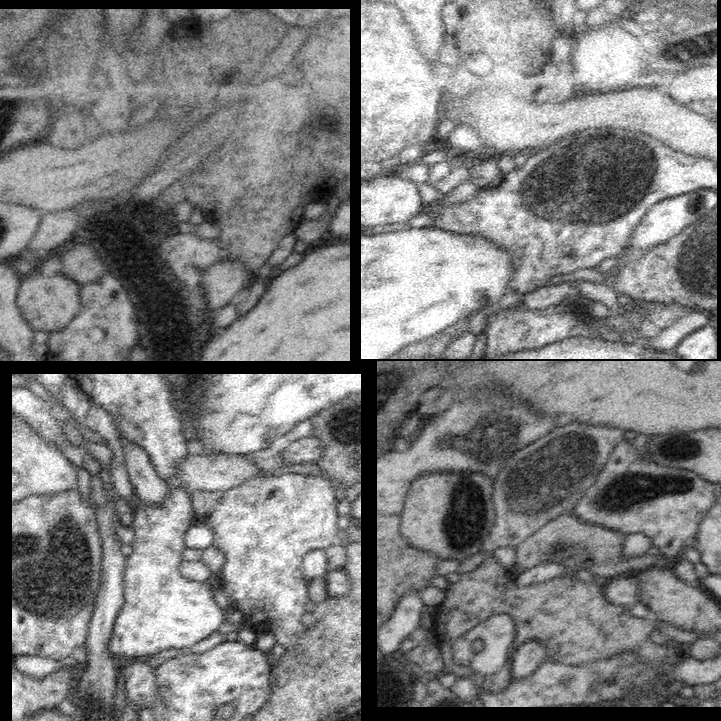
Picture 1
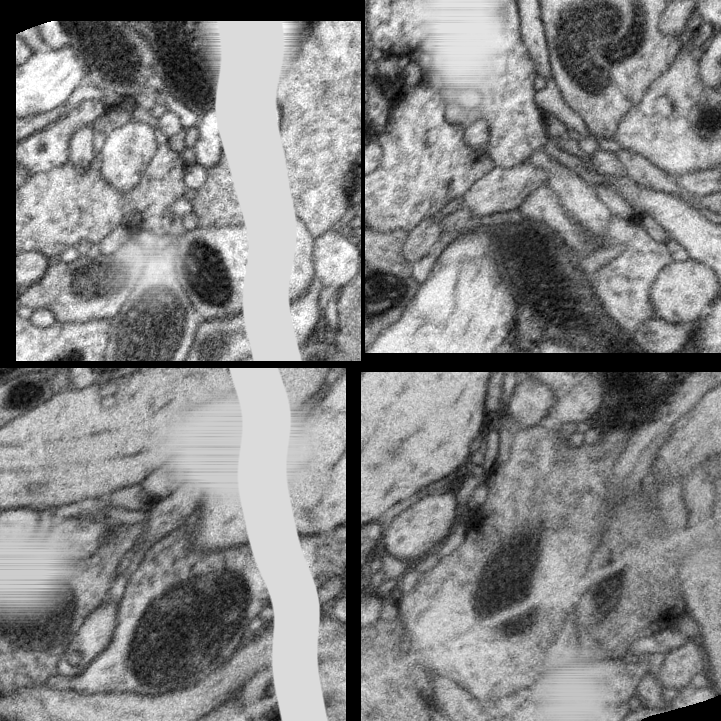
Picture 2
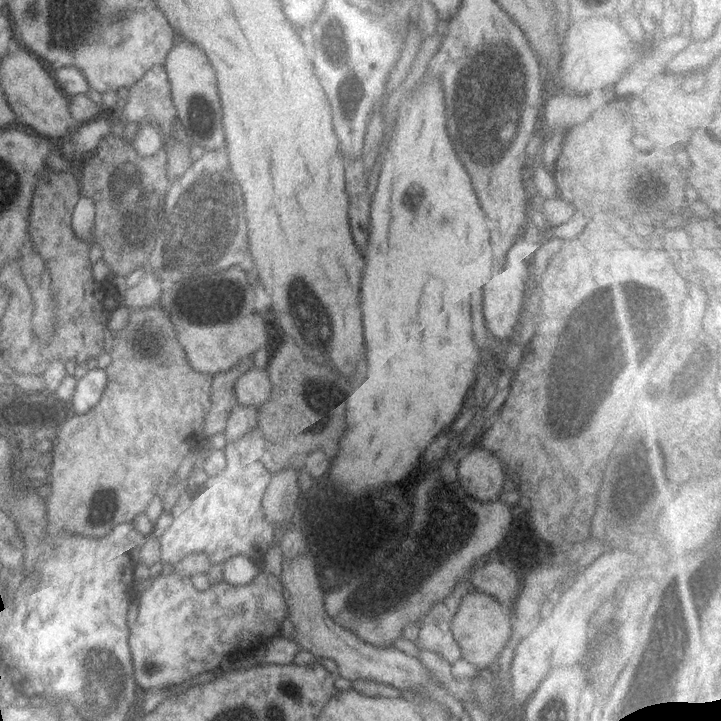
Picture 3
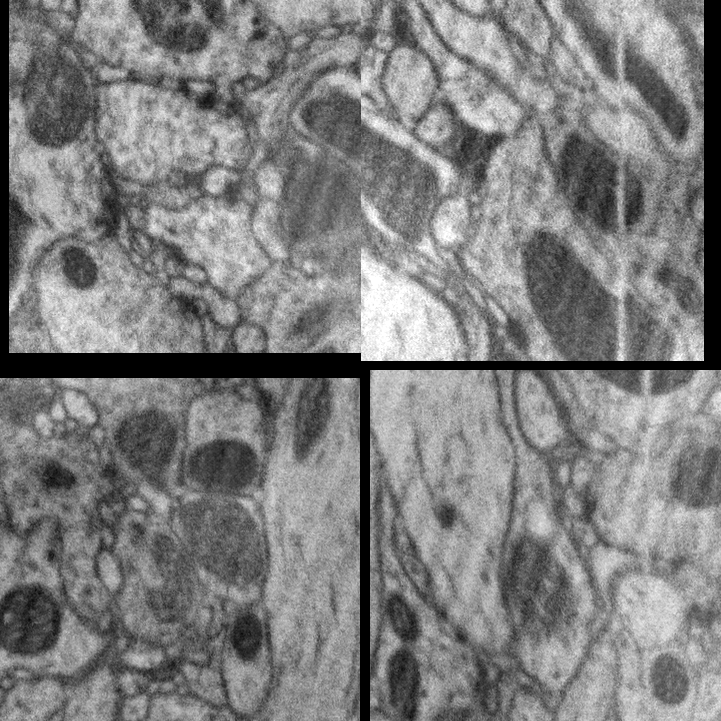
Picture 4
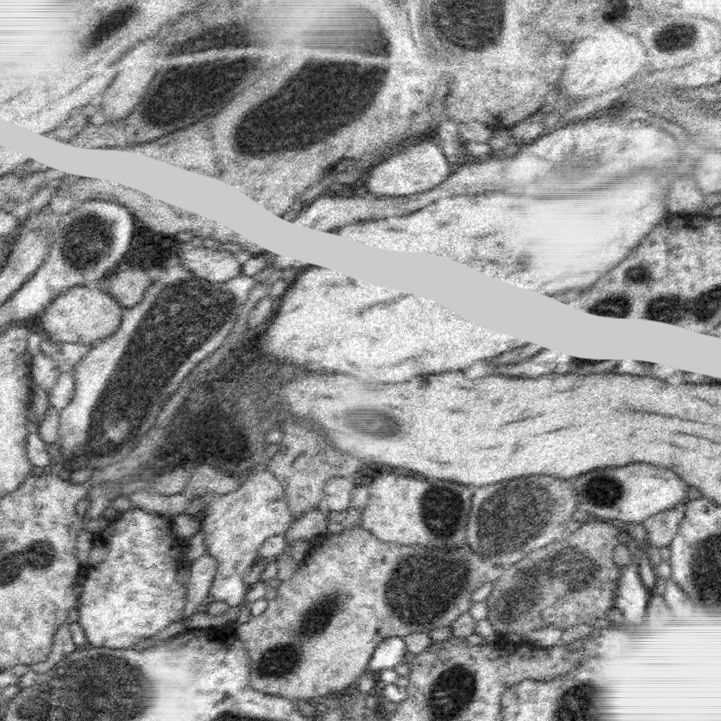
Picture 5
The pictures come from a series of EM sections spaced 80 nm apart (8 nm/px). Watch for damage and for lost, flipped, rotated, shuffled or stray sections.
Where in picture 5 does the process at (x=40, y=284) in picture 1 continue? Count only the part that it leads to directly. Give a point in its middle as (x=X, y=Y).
(x=85, y=313)

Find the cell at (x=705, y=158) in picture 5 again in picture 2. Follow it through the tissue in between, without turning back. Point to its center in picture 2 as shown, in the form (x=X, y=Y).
(x=95, y=634)

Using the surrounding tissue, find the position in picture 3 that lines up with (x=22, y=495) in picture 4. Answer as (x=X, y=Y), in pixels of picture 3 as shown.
(x=15, y=315)

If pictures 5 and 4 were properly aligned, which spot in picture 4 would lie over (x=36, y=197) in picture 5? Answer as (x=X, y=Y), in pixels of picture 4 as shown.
(x=519, y=40)

